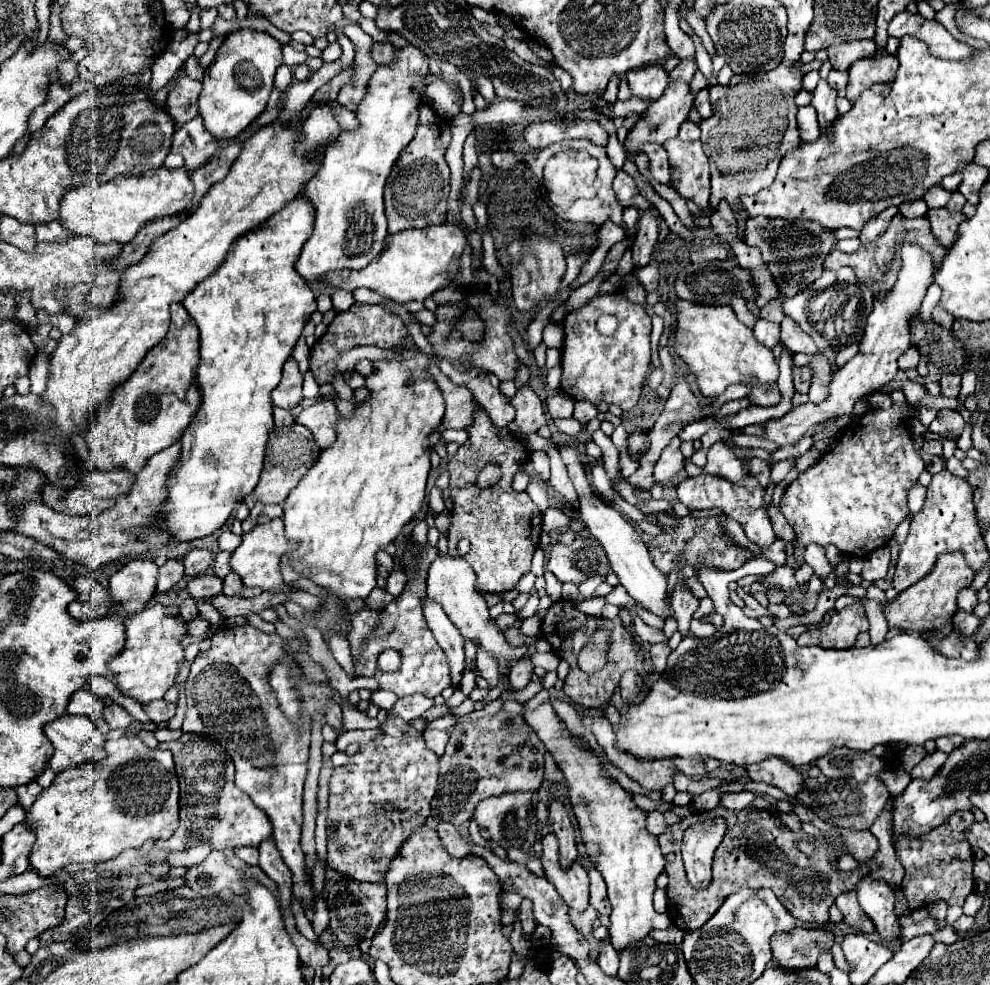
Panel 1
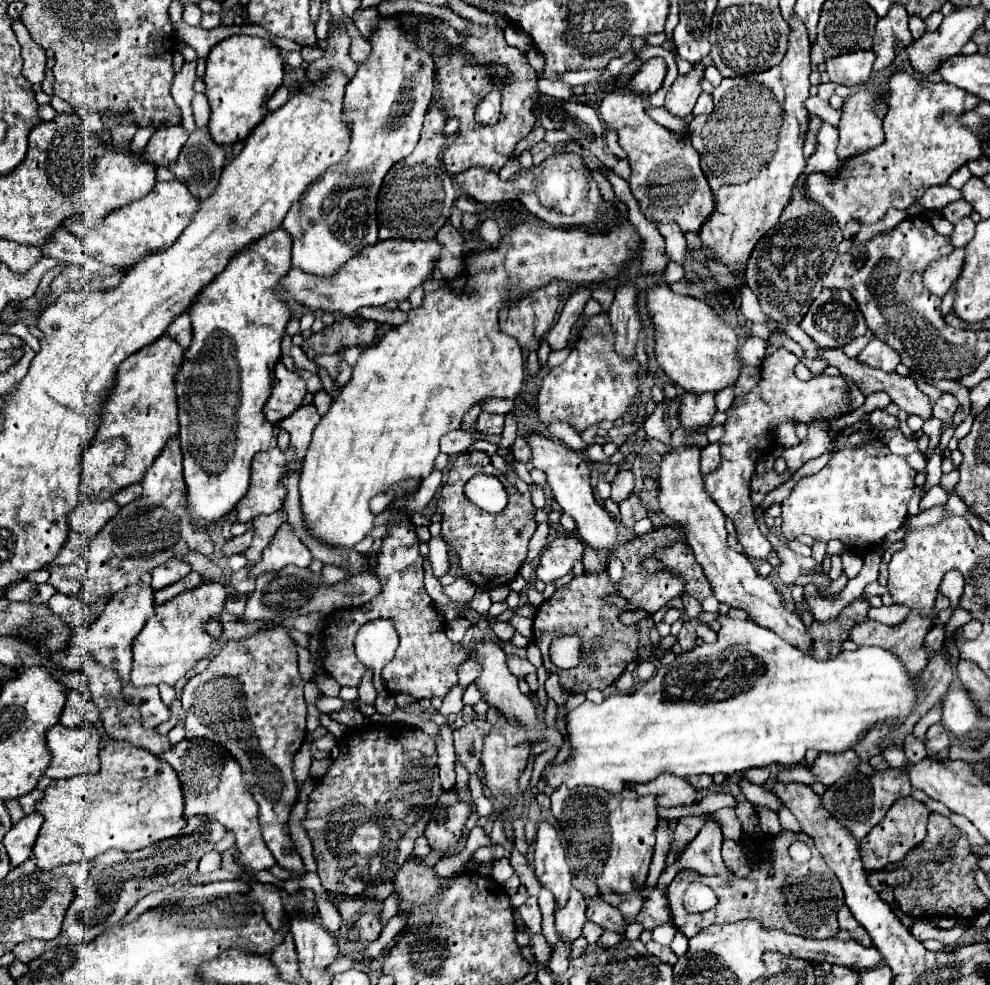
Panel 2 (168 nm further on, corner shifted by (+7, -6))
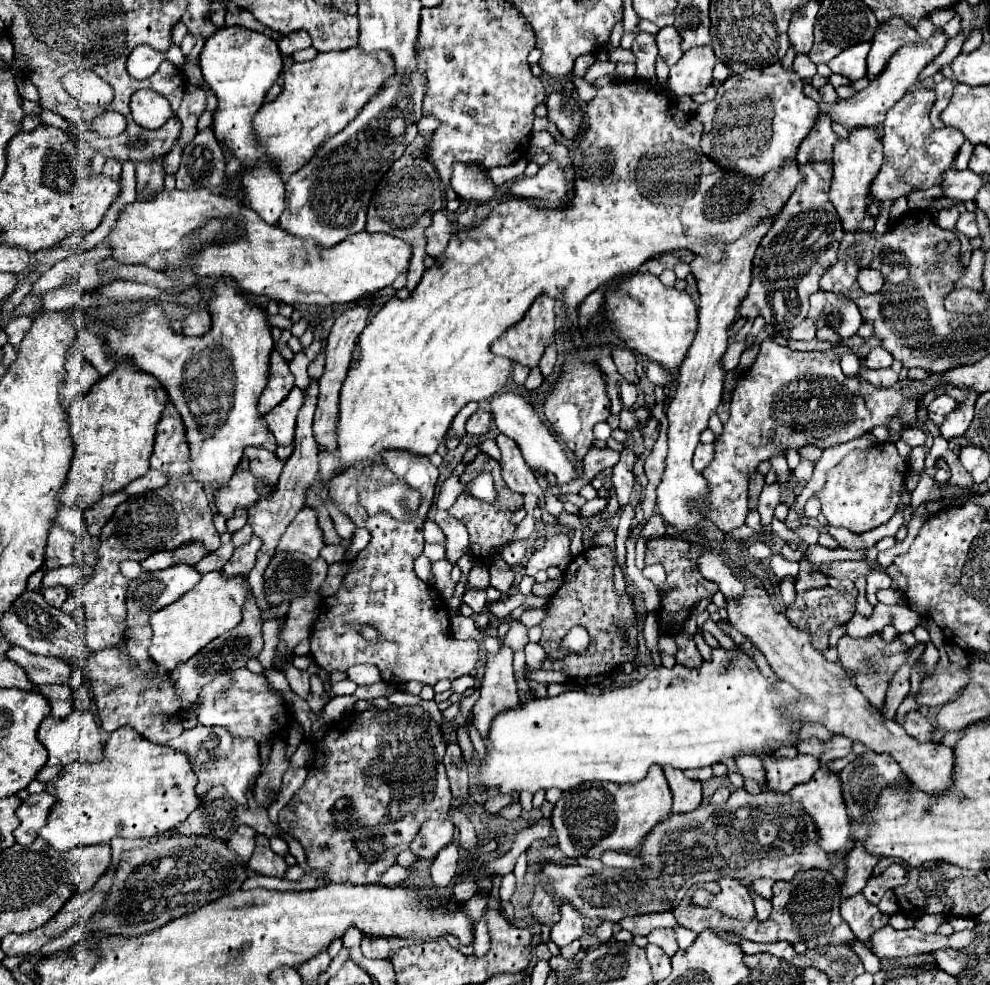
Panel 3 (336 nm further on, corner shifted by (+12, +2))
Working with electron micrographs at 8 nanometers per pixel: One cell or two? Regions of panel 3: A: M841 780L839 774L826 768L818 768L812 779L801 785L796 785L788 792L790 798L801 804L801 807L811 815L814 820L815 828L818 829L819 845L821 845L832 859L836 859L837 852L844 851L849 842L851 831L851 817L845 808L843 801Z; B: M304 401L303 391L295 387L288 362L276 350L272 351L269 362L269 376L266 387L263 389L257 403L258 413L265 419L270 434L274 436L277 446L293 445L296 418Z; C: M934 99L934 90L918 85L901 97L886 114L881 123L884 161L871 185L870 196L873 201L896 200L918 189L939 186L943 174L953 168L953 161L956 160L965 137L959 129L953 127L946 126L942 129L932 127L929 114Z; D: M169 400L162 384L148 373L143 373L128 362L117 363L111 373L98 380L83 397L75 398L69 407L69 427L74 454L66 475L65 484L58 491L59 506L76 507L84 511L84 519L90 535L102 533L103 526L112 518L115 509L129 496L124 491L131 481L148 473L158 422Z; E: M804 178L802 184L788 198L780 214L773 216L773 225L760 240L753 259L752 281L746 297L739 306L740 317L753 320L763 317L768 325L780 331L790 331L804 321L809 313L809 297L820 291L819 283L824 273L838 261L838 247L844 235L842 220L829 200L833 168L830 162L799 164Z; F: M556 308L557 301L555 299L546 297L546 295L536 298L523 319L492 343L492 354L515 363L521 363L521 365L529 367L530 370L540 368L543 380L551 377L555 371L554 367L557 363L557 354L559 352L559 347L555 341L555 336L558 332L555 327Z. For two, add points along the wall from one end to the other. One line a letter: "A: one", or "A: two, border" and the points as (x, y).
A: one
B: two, border (294, 387), (283, 400), (261, 416)
C: one
D: two, border (123, 490), (106, 494), (84, 512)
E: one
F: two, border (556, 345), (550, 345), (545, 350), (539, 359), (539, 367)

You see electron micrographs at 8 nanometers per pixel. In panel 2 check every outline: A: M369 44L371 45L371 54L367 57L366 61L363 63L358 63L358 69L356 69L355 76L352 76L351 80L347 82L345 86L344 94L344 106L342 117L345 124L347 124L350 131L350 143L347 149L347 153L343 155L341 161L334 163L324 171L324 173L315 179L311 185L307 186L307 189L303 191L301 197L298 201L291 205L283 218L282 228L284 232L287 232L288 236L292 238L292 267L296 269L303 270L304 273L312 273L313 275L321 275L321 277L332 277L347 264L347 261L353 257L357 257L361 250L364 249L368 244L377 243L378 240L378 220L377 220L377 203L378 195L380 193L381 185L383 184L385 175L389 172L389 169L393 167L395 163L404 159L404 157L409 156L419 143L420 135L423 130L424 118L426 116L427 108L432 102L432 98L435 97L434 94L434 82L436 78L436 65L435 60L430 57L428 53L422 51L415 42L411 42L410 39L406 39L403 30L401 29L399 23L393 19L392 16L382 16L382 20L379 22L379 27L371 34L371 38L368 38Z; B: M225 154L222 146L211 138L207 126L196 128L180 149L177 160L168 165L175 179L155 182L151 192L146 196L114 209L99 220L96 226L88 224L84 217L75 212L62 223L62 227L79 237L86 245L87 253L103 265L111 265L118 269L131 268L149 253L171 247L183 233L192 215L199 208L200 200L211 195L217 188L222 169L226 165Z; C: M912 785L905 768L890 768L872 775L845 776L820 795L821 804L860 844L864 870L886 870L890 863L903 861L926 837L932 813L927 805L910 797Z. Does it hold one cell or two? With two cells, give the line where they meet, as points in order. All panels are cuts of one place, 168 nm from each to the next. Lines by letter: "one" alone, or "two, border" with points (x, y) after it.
A: one
B: two, border (175, 178), (196, 198), (200, 199)
C: two, border (909, 796), (901, 796), (859, 842)

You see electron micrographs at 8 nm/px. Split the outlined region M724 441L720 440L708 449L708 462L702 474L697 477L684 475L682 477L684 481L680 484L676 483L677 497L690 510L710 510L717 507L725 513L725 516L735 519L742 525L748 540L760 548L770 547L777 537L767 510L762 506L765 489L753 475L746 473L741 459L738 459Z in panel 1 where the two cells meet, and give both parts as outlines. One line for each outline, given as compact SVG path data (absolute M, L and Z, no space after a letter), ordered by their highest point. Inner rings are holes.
M720 440L708 449L708 462L703 473L718 475L732 483L740 483L745 478L745 466L724 441Z
M703 472L697 477L684 475L682 478L684 479L682 483L676 483L677 497L687 508L690 510L710 510L717 507L725 513L725 516L738 521L742 525L748 540L760 548L770 547L774 544L777 537L767 510L762 506L765 489L760 486L760 482L753 475L746 473L744 480L740 483L732 483L729 479Z

